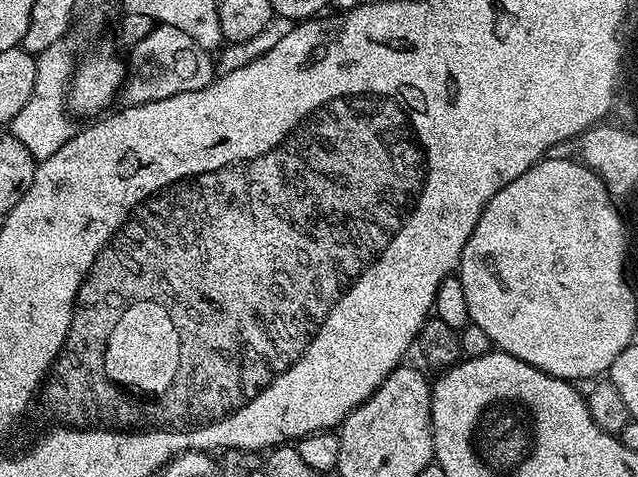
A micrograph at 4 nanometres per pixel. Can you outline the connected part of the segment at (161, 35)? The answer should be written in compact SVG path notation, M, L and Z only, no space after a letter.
M152 25L149 36L141 40L136 46L130 47L128 57L125 62L125 81L121 91L121 98L124 103L140 106L149 104L153 100L165 100L177 96L181 92L197 92L197 88L205 88L216 77L217 71L211 63L212 55L197 40L185 36L185 32L180 32L178 28L168 26Z

